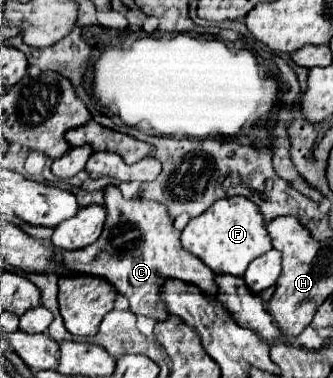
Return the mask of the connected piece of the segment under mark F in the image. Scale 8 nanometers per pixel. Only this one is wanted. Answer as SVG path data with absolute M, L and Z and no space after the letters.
M243 197L219 199L203 211L203 215L193 217L181 233L181 243L215 273L231 273L239 277L255 257L271 249L271 239L267 239L267 225L263 215L259 215L259 207Z

